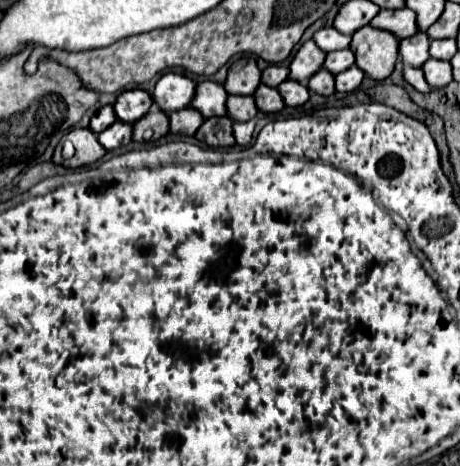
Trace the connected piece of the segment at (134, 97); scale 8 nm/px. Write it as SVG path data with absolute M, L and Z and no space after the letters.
M133 89L133 91L123 91L117 97L117 103L113 107L115 107L117 121L135 123L149 111L151 105L153 105L153 101L151 101L149 93L145 93L141 89Z

